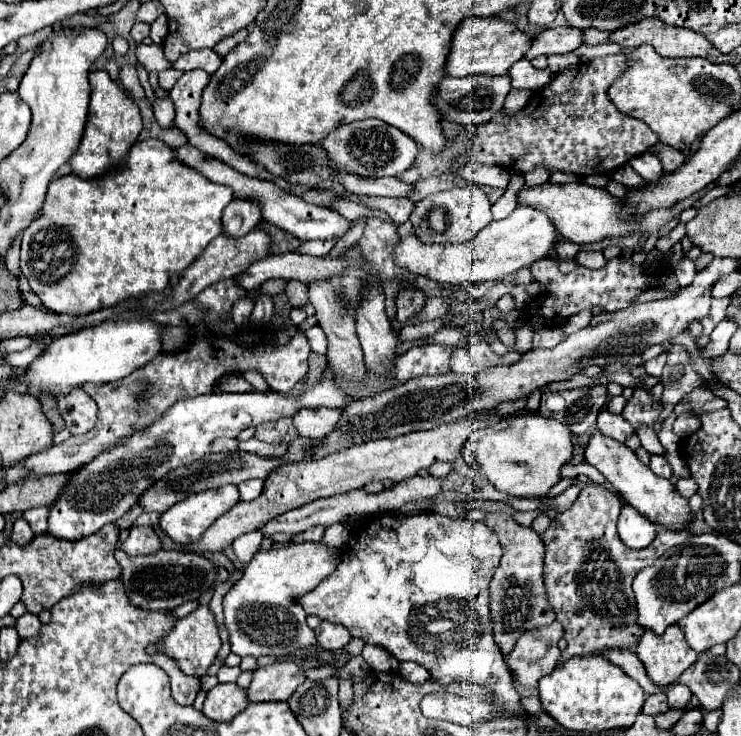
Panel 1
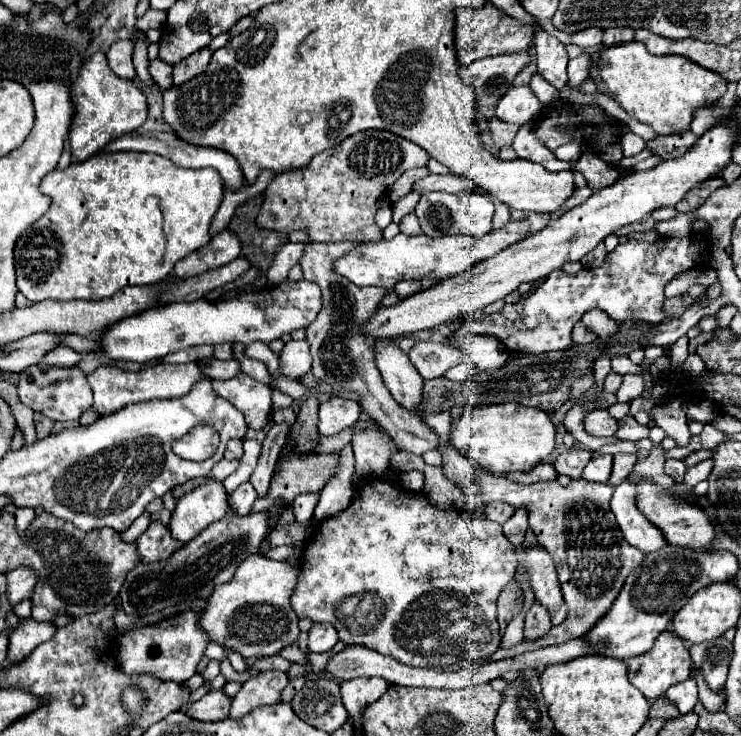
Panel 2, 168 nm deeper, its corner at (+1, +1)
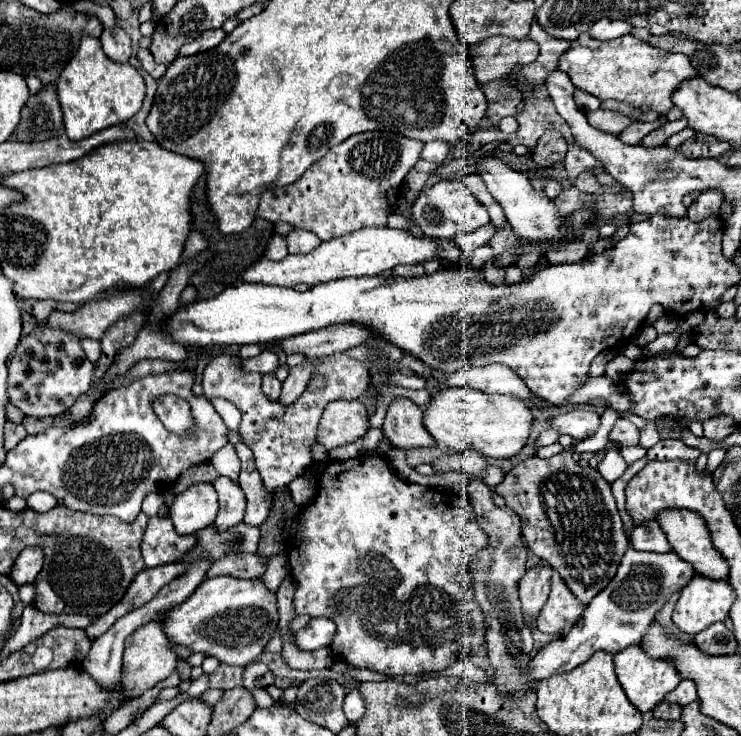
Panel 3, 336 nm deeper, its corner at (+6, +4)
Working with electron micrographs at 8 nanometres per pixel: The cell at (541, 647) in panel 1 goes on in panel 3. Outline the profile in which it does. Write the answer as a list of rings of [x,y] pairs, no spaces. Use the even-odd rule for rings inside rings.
[[[538,562],[530,568],[520,580],[520,600],[524,608],[524,616],[538,616],[540,608],[546,604],[550,594],[550,578],[552,566]]]

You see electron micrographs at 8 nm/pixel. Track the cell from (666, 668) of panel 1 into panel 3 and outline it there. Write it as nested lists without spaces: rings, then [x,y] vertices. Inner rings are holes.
[[[632,646],[632,648],[626,648],[624,652],[618,652],[614,656],[614,666],[616,666],[616,676],[618,676],[620,684],[622,684],[628,700],[642,714],[656,708],[664,700],[664,696],[668,692],[672,692],[682,680],[670,660],[654,660],[640,646]]]

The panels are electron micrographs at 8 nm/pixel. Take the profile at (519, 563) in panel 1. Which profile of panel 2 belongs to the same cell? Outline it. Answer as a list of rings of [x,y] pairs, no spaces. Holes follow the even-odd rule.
[[[525,543],[519,547],[513,547],[513,551],[519,561],[515,571],[515,581],[519,577],[525,577],[533,589],[535,601],[549,609],[553,619],[551,623],[553,625],[563,623],[567,615],[567,607],[561,597],[557,571],[551,555],[541,545],[525,545]]]

